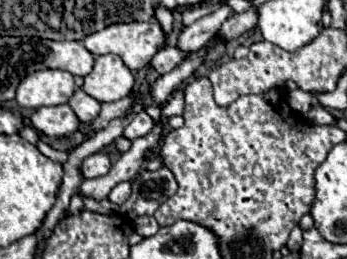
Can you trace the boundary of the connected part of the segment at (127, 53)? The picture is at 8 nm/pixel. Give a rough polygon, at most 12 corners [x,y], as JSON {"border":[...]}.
{"border":[[157,22],[111,24],[89,34],[83,46],[117,54],[141,70],[165,46]]}

